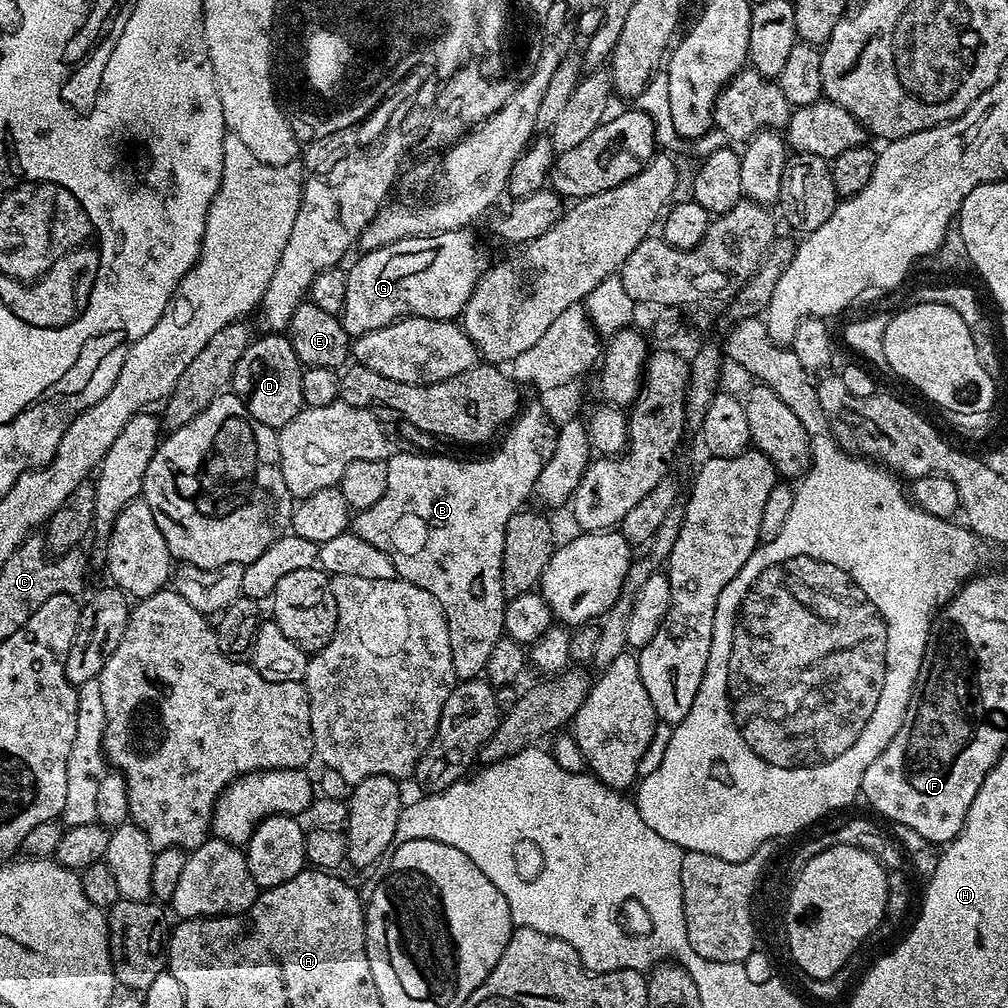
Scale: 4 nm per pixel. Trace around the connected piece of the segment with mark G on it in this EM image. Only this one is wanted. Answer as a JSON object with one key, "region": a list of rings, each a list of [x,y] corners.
{"region":[[[468,228],[439,232],[433,236],[408,236],[375,248],[373,252],[364,252],[361,257],[353,268],[347,269],[346,302],[342,313],[343,326],[352,338],[390,326],[395,320],[404,320],[407,316],[455,321],[470,302],[480,277],[490,267],[483,250],[476,245],[475,234]]]}

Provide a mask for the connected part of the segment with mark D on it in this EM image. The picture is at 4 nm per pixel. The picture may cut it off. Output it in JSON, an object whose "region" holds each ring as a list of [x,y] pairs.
{"region":[[[268,334],[272,336],[264,336],[261,340],[255,339],[245,352],[242,354],[236,368],[233,370],[233,378],[231,383],[231,391],[244,401],[246,410],[250,410],[250,414],[254,414],[254,418],[258,418],[258,422],[262,422],[262,426],[270,426],[274,429],[281,429],[286,426],[286,422],[290,422],[296,415],[303,410],[304,399],[302,398],[302,367],[298,354],[295,353],[294,346],[289,337],[284,334]]]}

